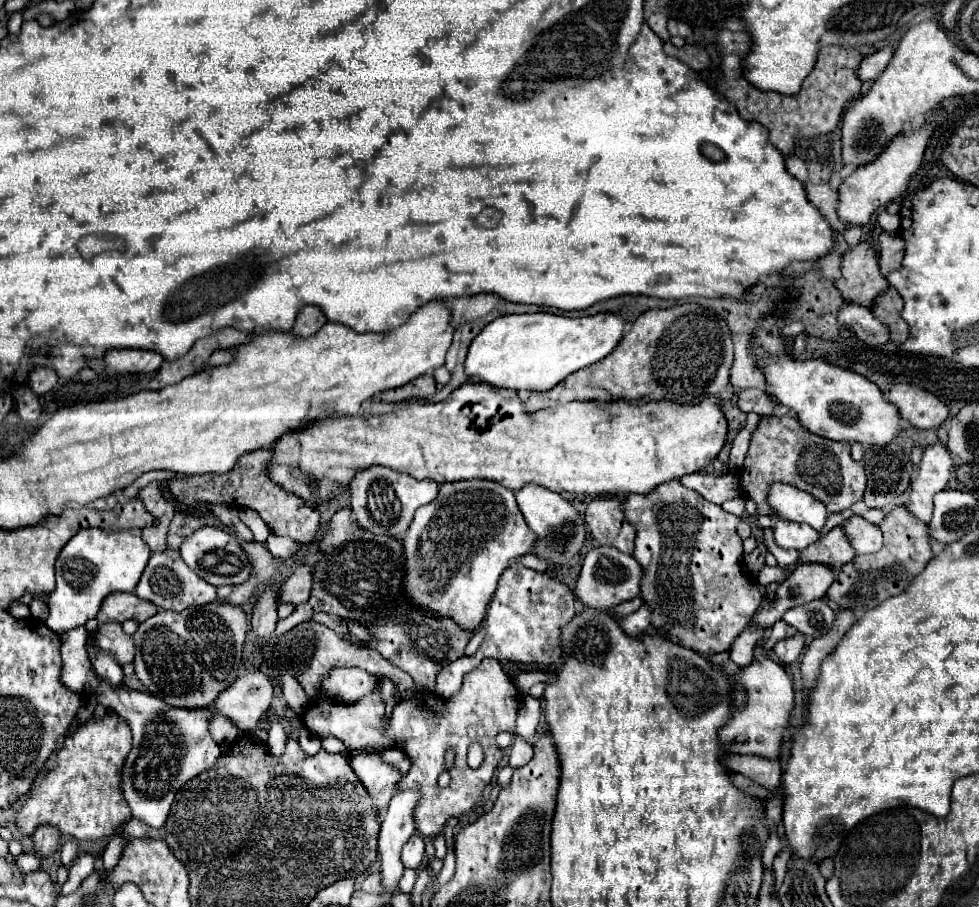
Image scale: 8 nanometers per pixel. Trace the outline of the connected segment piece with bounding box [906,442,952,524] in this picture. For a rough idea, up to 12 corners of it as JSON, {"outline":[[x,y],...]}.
{"outline":[[936,442],[910,480],[906,510],[924,524],[932,498],[952,478],[952,456]]}

